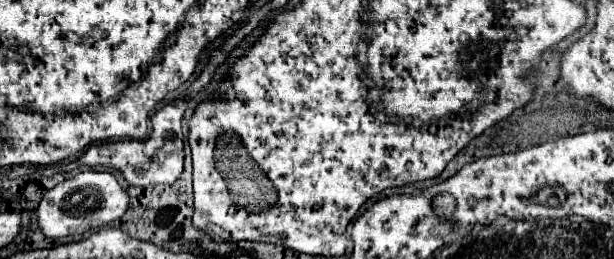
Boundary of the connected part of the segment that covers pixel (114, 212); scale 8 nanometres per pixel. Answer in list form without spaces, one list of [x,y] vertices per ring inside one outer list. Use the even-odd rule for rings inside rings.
[[[82,171],[76,177],[66,179],[44,193],[36,209],[36,223],[38,229],[50,239],[74,237],[84,235],[86,231],[102,227],[106,223],[112,223],[114,219],[120,219],[126,209],[128,195],[114,175],[106,171]]]

